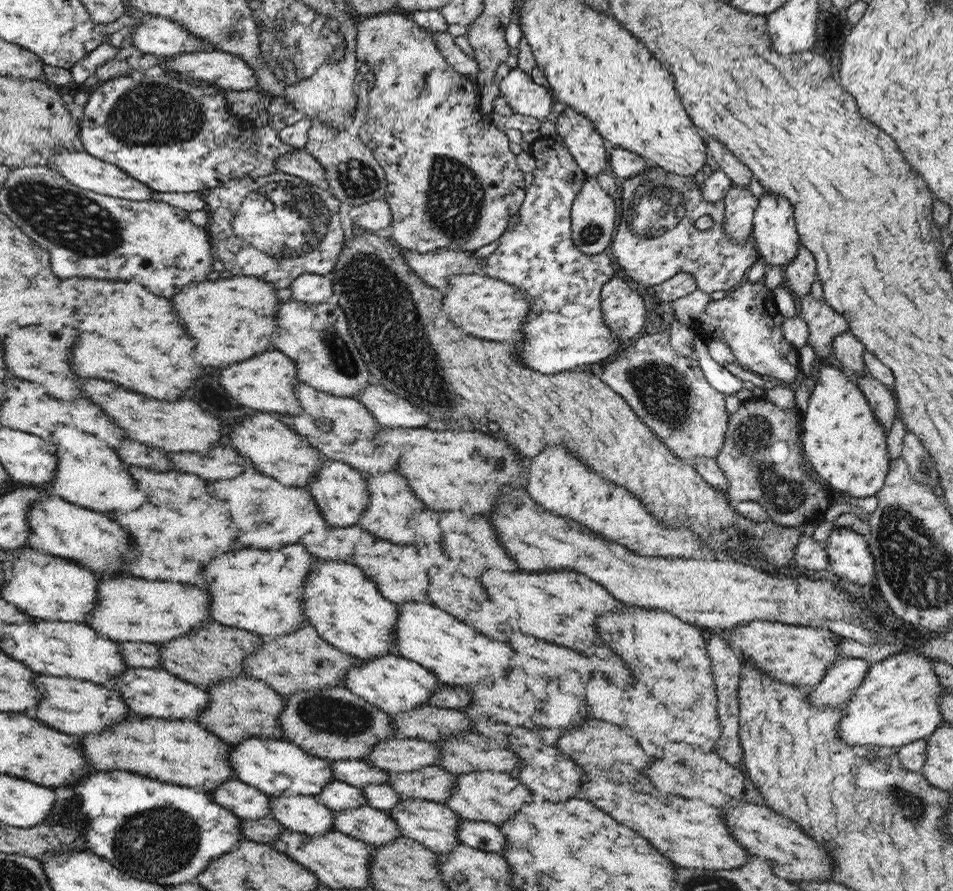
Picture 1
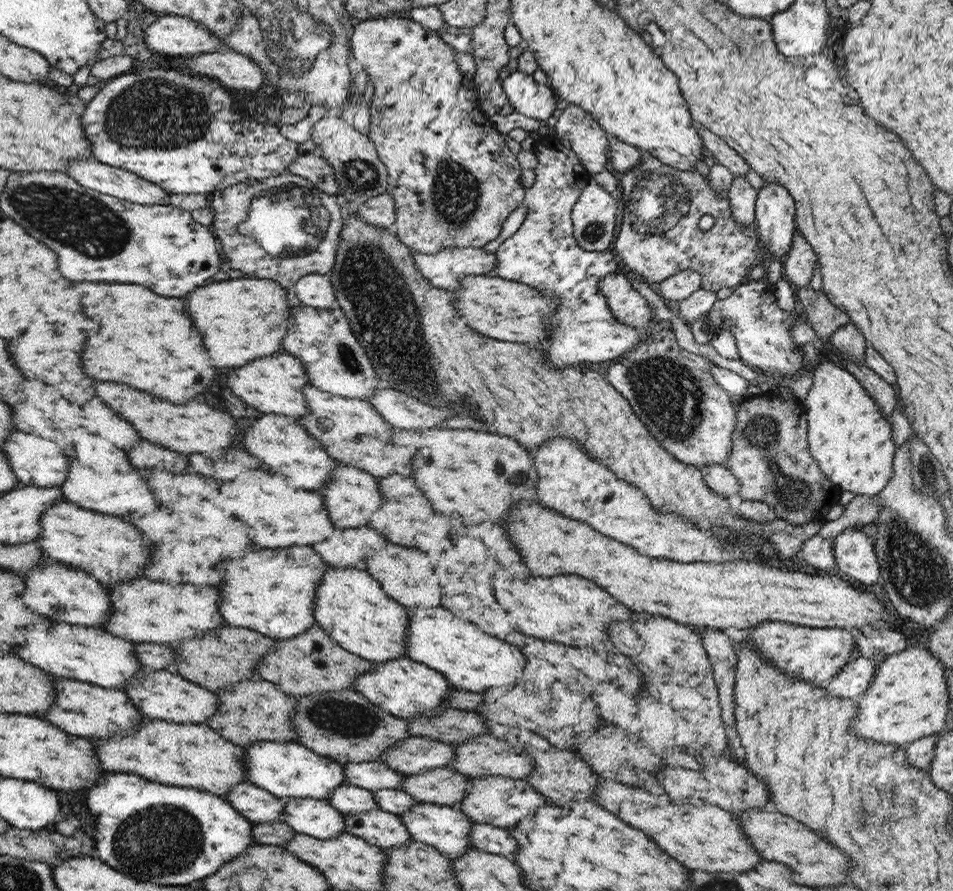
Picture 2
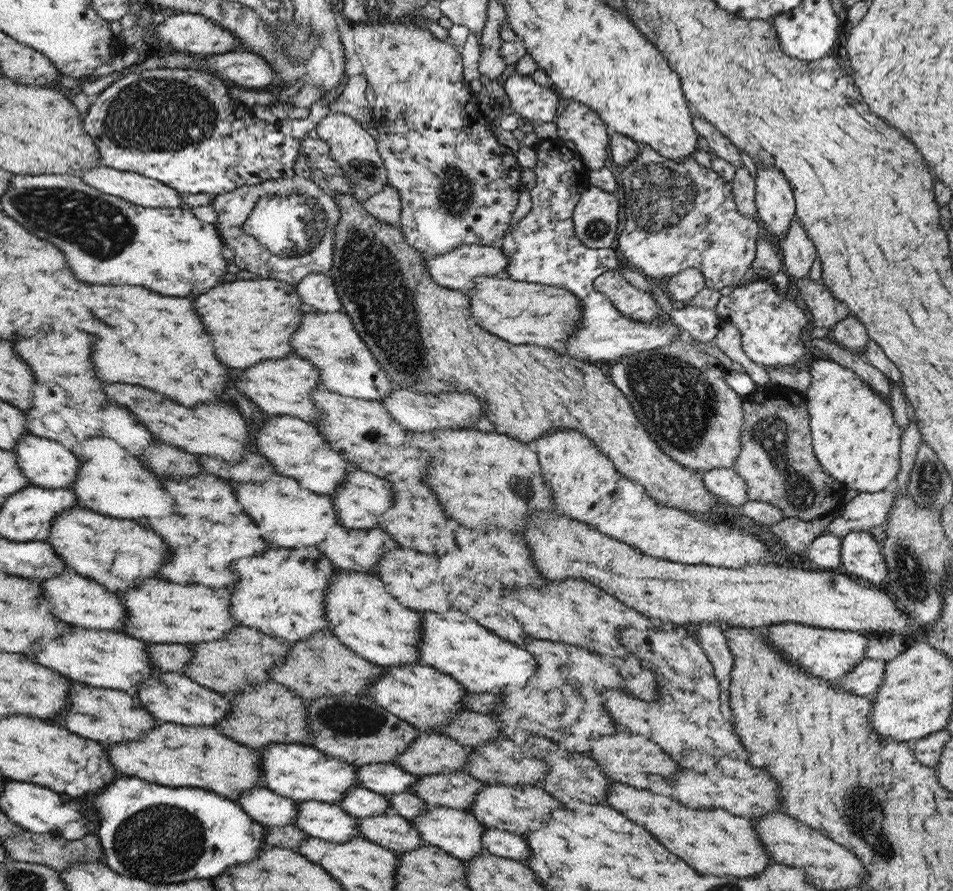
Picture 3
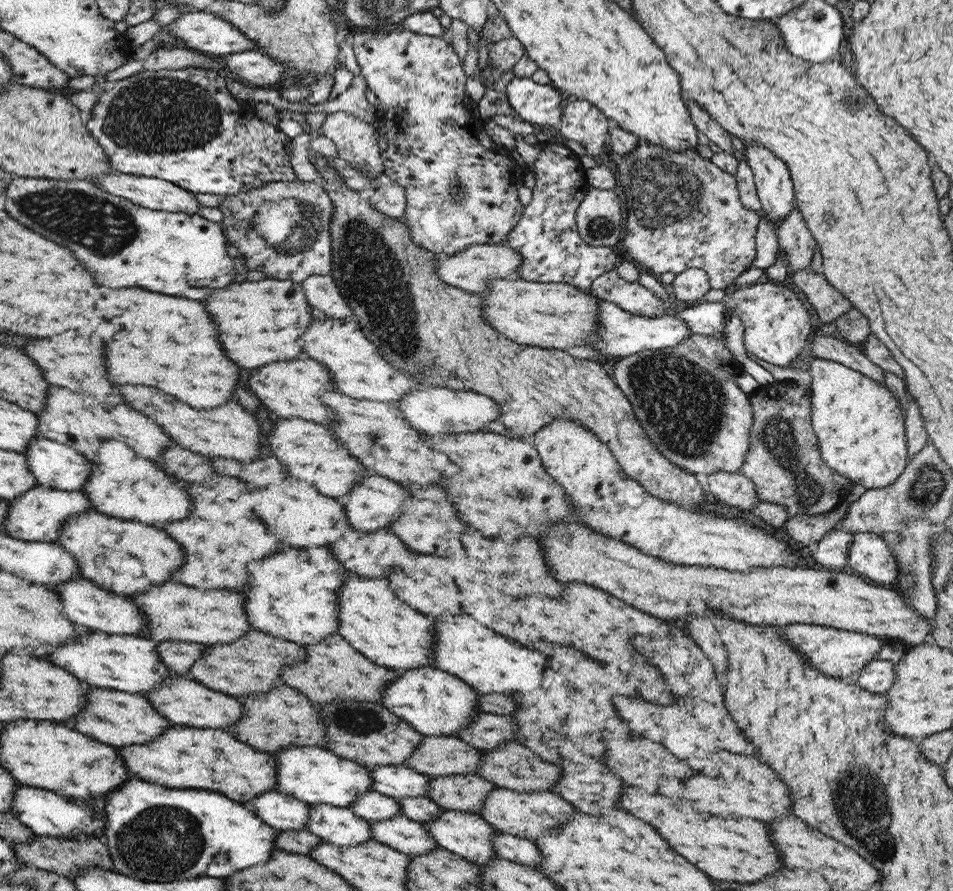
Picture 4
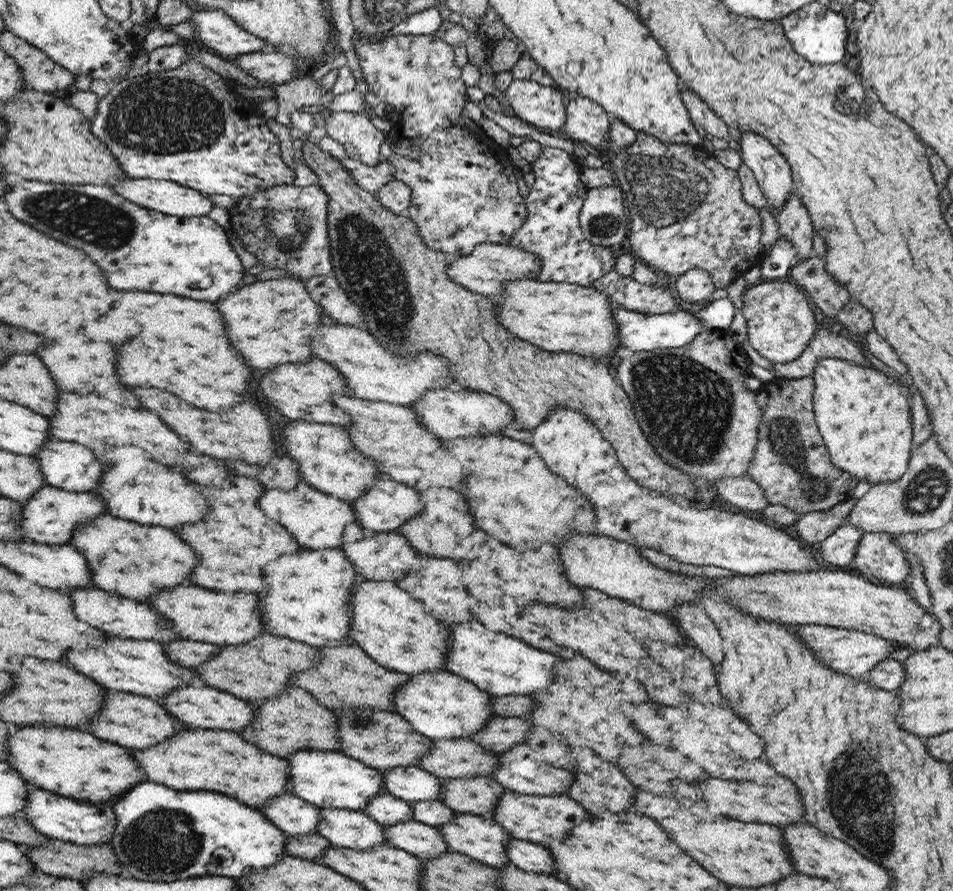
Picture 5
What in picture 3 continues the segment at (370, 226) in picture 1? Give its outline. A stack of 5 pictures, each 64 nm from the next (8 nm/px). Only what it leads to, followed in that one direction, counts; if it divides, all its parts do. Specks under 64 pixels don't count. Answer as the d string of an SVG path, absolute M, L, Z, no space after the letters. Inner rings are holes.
M387 185L380 192L363 201L364 207L378 220L397 225L402 212L402 200L394 186Z

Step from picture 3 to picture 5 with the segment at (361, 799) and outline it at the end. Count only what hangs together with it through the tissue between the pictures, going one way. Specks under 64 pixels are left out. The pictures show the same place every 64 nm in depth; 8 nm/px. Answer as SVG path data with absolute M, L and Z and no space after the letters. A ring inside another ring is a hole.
M388 793L374 795L370 804L366 805L366 809L361 811L370 818L374 818L380 825L396 825L400 821L414 821L412 803Z

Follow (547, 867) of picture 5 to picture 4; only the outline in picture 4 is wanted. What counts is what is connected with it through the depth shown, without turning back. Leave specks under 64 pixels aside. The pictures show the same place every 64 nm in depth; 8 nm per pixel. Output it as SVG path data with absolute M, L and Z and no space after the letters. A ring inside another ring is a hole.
M496 833L492 835L492 844L494 844L498 857L538 869L542 852L538 850L534 841L519 836Z

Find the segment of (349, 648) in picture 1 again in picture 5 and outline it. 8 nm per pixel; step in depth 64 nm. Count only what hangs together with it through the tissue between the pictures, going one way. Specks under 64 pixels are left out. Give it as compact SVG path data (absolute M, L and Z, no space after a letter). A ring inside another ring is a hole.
M358 580L354 587L353 600L350 601L350 615L352 615L352 630L349 630L349 640L359 645L374 662L388 670L409 674L410 676L426 671L445 670L446 655L448 655L448 630L434 615L428 614L424 604L418 602L412 594L396 585L392 581Z

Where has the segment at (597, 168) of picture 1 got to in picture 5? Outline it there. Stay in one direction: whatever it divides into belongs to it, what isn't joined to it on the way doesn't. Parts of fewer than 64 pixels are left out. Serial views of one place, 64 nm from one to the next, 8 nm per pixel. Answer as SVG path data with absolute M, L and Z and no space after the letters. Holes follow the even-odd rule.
M579 96L571 100L566 108L564 132L577 144L588 144L594 150L608 145L610 124L607 111L590 98Z

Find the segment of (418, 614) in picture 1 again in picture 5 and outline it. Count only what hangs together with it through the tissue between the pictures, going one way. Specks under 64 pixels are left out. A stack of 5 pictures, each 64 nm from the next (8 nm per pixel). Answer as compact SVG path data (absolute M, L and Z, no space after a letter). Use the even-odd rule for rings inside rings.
M474 620L450 624L448 630L452 648L446 655L445 670L474 683L480 690L496 696L530 695L552 683L559 656L532 648L506 634L492 632Z

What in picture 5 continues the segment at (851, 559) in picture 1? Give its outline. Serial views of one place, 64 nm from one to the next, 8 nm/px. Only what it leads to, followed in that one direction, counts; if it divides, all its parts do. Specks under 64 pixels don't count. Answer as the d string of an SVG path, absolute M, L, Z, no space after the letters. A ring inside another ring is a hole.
M864 533L858 541L850 570L868 578L883 580L884 584L899 586L910 575L910 564L907 563L906 550L899 546L890 533Z

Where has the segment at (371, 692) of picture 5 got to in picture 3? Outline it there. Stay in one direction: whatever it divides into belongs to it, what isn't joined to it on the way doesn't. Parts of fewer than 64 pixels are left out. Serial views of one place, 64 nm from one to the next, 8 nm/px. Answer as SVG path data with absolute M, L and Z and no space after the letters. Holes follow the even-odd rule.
M328 631L314 633L304 641L291 643L286 657L274 665L271 680L286 686L304 700L326 695L362 695L367 696L374 679L380 677L386 667L374 664L350 650L345 643Z

